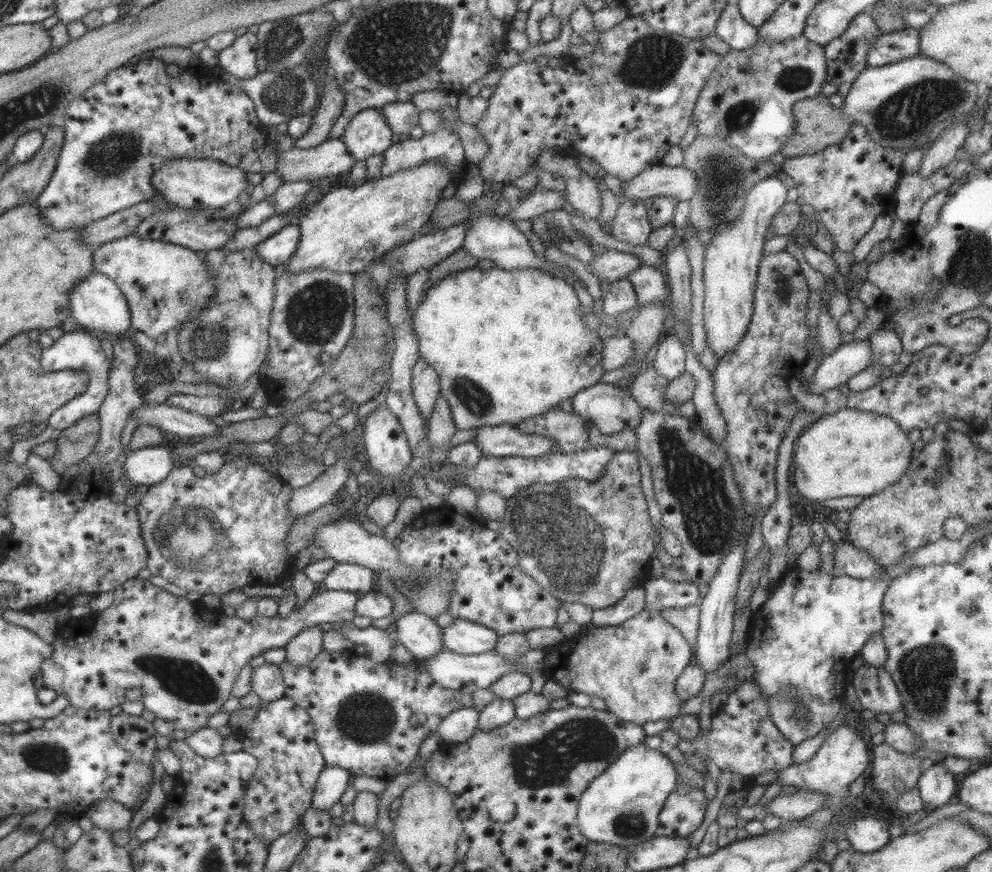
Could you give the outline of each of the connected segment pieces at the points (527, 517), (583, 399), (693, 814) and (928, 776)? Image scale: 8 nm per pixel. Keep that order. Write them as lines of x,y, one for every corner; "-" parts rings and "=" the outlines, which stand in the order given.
615,451
612,459
604,468
604,475
597,480
588,481
581,478
568,478
567,480
552,483
536,482
515,493
511,498
506,499
505,515
502,516
501,521
491,521
481,518
481,522
485,524
486,528
495,530
499,536
507,540
511,548
517,551
519,566
523,574
531,576
531,580
540,584
551,596
558,598
564,603
578,602
579,604
584,604
591,608
591,610
603,609
606,606
616,604
620,598
623,598
623,595
629,588
640,586
649,578
651,561
655,554
654,530
653,524
650,522
643,492
641,491
641,487
639,487
639,476
635,453
631,453
630,451
=
595,383
575,392
570,398
572,410
583,419
592,421
599,432
608,435
623,428
633,430
640,423
642,408
633,400
627,389
621,389
611,383
=
678,780
659,811
654,835
669,838
689,836
702,823
707,803
703,789
=
941,762
933,764
922,772
916,782
919,798
928,805
937,807
948,804
949,798
957,790
957,782
953,775
944,769

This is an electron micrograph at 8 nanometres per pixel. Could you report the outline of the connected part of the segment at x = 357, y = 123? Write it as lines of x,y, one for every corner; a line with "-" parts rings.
366,108
357,112
349,119
340,137
347,146
347,153
355,161
365,161
385,152
391,144
391,138
393,133
378,108

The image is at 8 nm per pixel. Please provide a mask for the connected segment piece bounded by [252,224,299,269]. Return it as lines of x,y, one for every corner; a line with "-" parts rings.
285,225
281,230
274,232
269,238
258,242
252,250
258,258
267,264
280,268
288,263
299,242
298,225

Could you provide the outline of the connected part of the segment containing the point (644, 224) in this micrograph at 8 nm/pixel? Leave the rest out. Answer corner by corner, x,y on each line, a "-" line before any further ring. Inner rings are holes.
641,200
621,201
610,226
610,235
627,244
643,245
651,230
651,222

